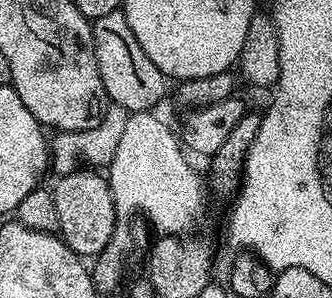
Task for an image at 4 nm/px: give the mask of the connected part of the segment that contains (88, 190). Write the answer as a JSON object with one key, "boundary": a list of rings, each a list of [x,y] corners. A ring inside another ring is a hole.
{"boundary":[[[80,167],[75,172],[59,177],[53,185],[55,202],[57,203],[58,236],[78,257],[94,259],[109,243],[115,227],[115,204],[111,187],[106,176],[99,171]]]}

